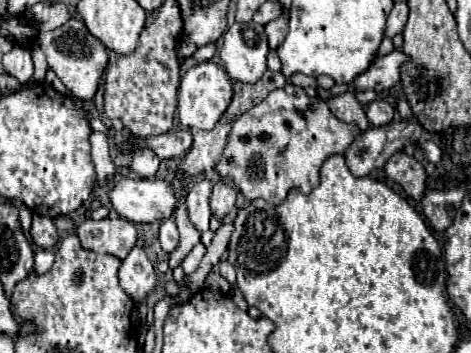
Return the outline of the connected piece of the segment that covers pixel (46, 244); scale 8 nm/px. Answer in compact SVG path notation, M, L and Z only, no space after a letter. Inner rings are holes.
M34 215L32 227L30 227L30 237L38 247L52 251L58 243L58 229L52 219L42 217L42 215Z

